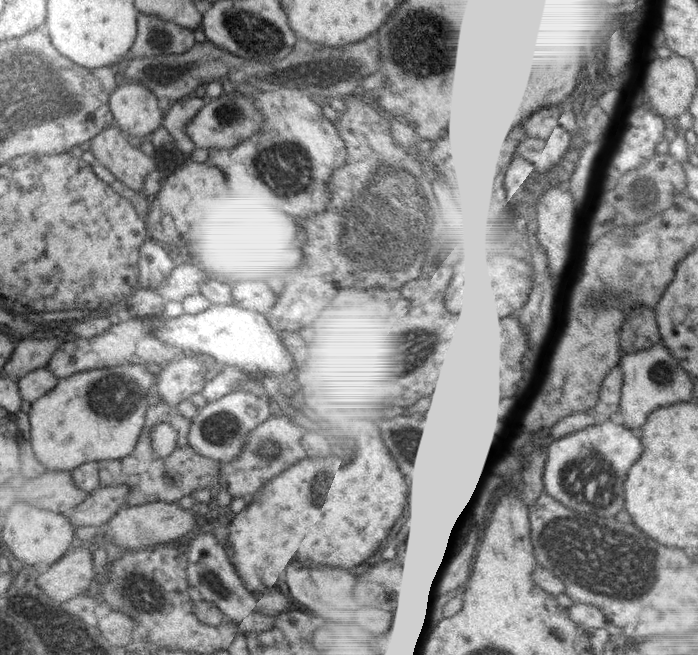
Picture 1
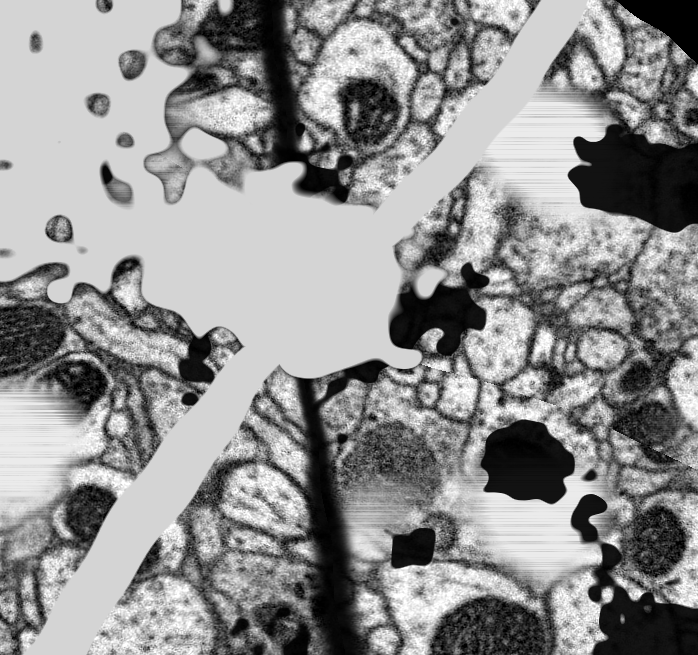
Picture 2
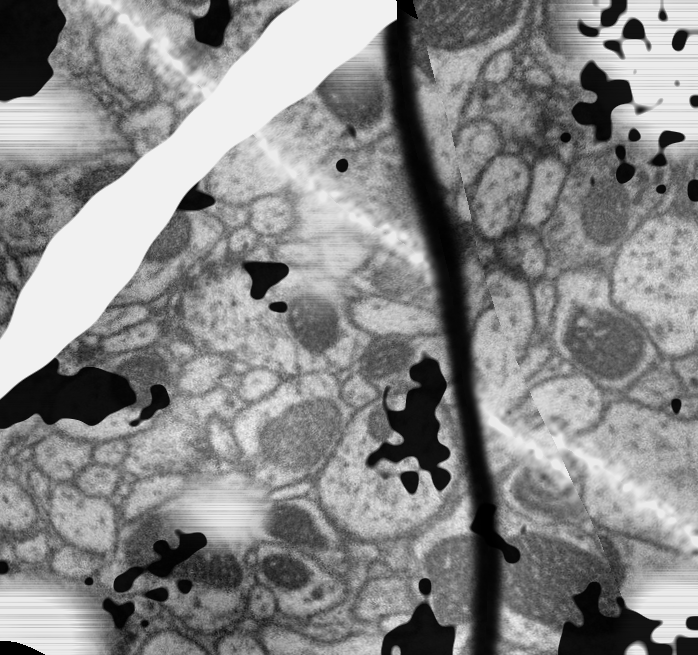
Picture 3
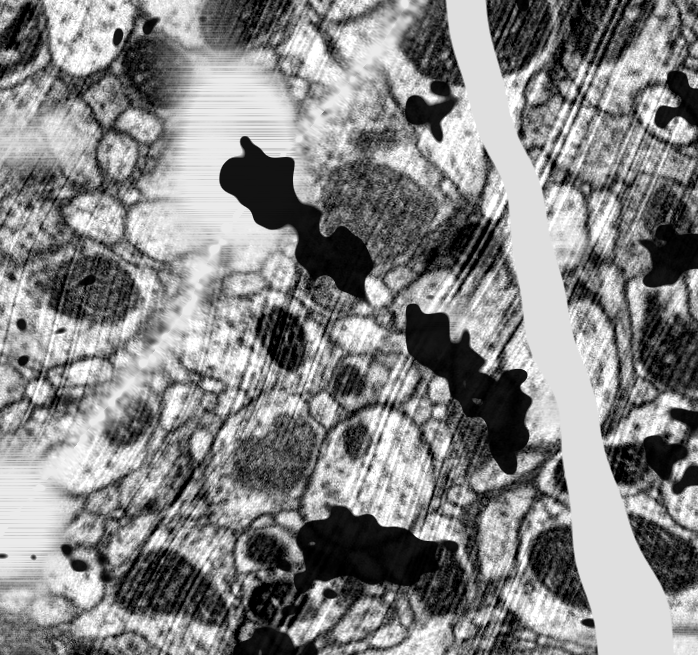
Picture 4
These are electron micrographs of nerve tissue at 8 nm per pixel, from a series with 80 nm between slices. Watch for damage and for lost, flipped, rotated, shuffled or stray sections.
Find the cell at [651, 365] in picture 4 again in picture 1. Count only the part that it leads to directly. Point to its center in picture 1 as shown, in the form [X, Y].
[655, 380]

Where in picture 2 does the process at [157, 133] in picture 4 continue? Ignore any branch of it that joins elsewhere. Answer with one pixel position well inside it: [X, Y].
[563, 395]

